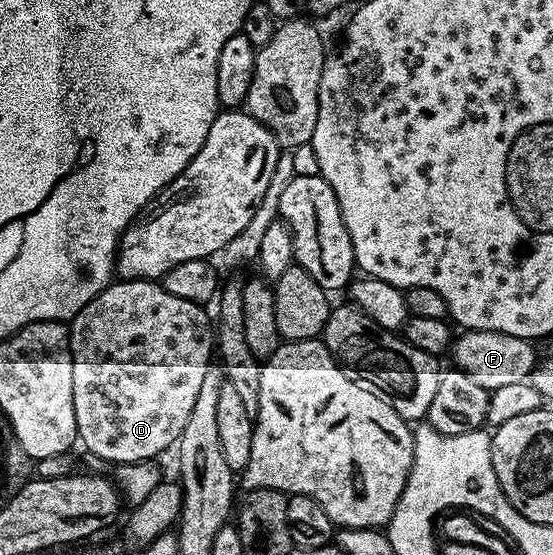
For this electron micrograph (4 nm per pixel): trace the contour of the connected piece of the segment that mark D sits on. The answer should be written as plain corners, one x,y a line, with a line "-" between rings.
113,280
98,296
90,299
82,311
70,321
70,344
72,346
72,366
74,367
74,419
76,420
76,436
79,444
85,445
96,457
104,461
113,461
113,466
137,465
139,461
152,461
159,453
175,446
182,435
182,427
186,427
186,419
190,419
190,411
194,408
194,399
198,399
198,390
202,388
202,378
208,366
214,361
214,325
208,322
209,310
203,305
195,305
186,299
178,299
178,295
170,295
163,284
155,280
126,281

